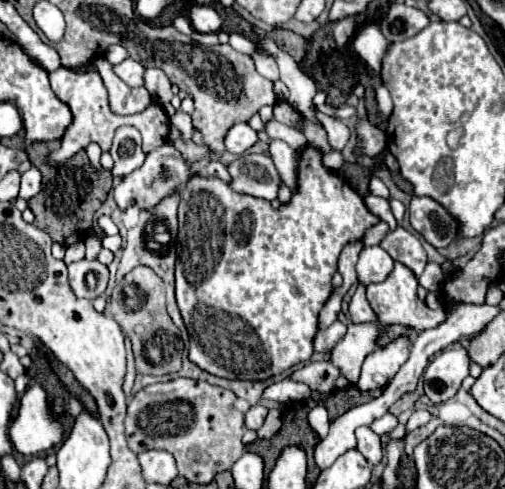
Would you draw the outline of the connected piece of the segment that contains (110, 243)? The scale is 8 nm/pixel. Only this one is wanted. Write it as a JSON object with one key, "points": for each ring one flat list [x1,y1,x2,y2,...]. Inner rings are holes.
{"points":[[99,231,99,233,95,233,94,235,101,241,101,245,103,245,105,249,109,249,109,251,117,251,117,249,123,246,122,238,119,237,119,234,111,236,105,235,103,231]]}

